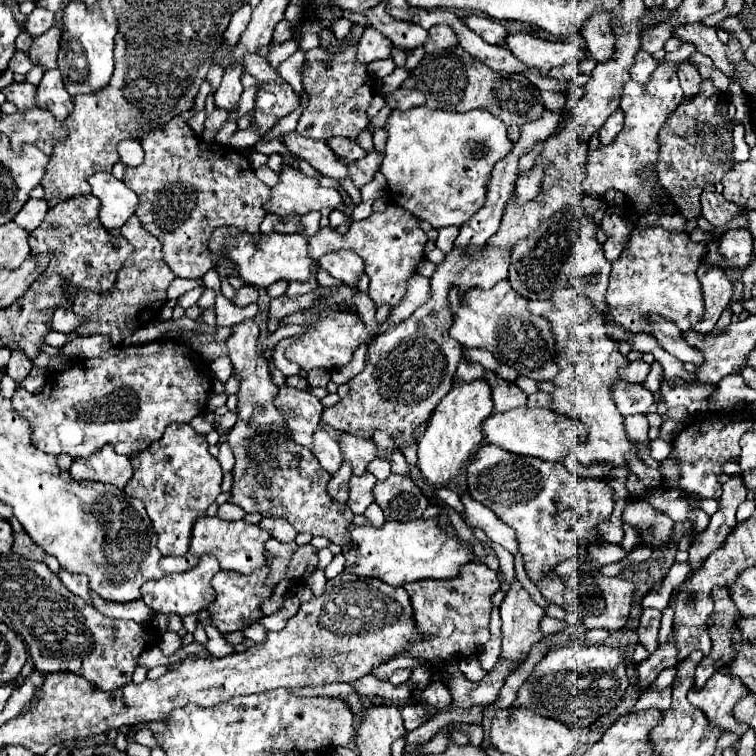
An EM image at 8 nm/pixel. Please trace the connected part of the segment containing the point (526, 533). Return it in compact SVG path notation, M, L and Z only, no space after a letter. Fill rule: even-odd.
M493 444L481 446L467 464L467 488L475 500L491 508L501 522L505 522L517 532L517 542L525 560L525 570L533 582L537 582L543 574L551 572L551 568L561 560L575 558L583 544L601 544L601 534L597 532L597 526L601 522L607 522L615 508L615 492L607 483L606 477L603 480L577 476L569 472L567 466L561 462L545 462L539 458L517 456Z

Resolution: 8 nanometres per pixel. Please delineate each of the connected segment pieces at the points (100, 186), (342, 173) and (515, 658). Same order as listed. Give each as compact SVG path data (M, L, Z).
M99 172L89 178L91 194L99 198L99 220L101 224L111 228L121 228L129 216L133 216L137 208L137 194L127 188L121 180L117 180L109 172Z
M289 132L279 140L291 154L307 160L321 174L335 178L335 180L347 178L347 164L341 164L341 160L333 156L327 144L321 144L319 140L305 140L305 136L297 132Z
M519 582L513 584L501 604L503 644L499 658L521 664L531 646L543 638L539 630L539 620L543 616L543 608L531 600L527 590Z

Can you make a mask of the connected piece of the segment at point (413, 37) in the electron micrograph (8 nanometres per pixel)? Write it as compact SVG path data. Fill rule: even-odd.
M381 2L375 8L371 8L369 12L365 12L365 16L369 18L369 22L375 30L379 30L385 38L389 38L401 50L423 46L423 42L427 40L427 30L423 30L421 26L417 26L413 22L393 18L387 12L385 2Z

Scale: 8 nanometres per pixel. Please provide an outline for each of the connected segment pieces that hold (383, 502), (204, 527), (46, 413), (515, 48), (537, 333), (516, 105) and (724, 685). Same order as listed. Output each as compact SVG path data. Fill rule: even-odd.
M391 474L387 480L377 482L373 494L387 520L417 520L429 506L427 496L413 484L413 480L399 474Z
M201 516L197 518L195 526L193 526L193 534L191 534L191 542L189 542L189 550L183 556L169 556L169 558L161 558L161 570L163 572L185 572L189 568L193 568L193 564L197 564L197 558L201 554L213 554L223 570L235 570L241 574L253 572L253 568L257 568L259 564L263 564L263 544L265 540L269 540L271 534L255 524L247 524L245 520L237 520L237 522L225 522L219 516Z
M155 340L151 344L145 344L145 346L117 346L117 348L109 348L107 352L103 352L99 358L93 358L93 360L85 360L85 358L77 358L77 360L69 360L67 368L63 372L59 370L53 370L47 378L47 384L41 392L37 394L29 394L27 390L23 388L17 388L11 402L13 402L13 408L15 412L25 418L29 422L29 428L31 428L31 442L35 448L39 448L41 452L45 454L53 454L53 456L59 456L59 454L67 454L71 458L89 458L93 452L97 452L99 448L103 448L105 444L113 444L115 452L117 454L125 454L125 456L131 456L135 452L141 452L145 448L149 448L153 442L157 442L161 436L163 436L163 430L173 424L173 422L191 422L197 414L203 414L205 408L207 408L207 400L209 400L209 394L211 394L211 378L213 378L213 372L209 368L209 362L195 350L191 350L189 346L185 344L179 344L175 340Z
M519 32L519 34L509 34L505 42L507 42L507 50L517 60L541 72L549 72L551 68L561 66L565 62L581 62L585 58L583 48L571 40L549 42Z
M507 280L497 282L489 290L475 286L461 296L457 288L451 288L449 302L453 306L453 326L449 332L461 346L489 350L499 362L513 366L519 374L537 382L555 378L557 350L549 322L535 318L527 310L527 300L519 296Z
M461 48L425 54L419 66L411 70L411 76L417 80L415 88L427 96L425 106L449 112L467 112L473 108L485 108L507 126L507 136L511 142L517 142L523 124L541 118L545 110L545 106L541 104L539 90L523 74L493 72L489 66L481 64L477 58L469 56Z
M719 668L701 690L693 688L687 698L705 714L711 726L721 728L721 732L733 732L741 738L747 728L733 718L733 706L747 694L749 690L739 680L725 676L725 668Z

